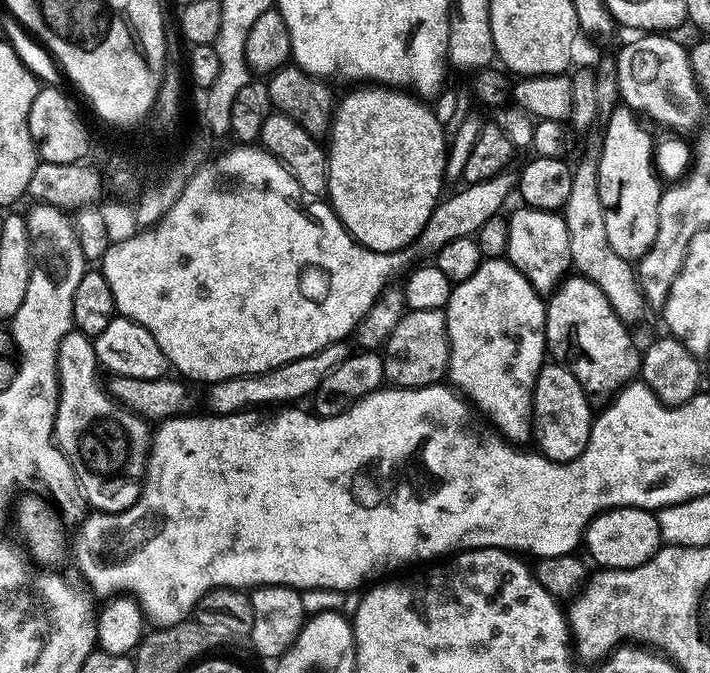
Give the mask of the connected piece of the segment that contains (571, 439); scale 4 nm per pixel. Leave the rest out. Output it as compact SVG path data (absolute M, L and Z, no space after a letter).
M546 362L540 367L534 382L532 395L532 422L534 425L534 444L540 455L559 464L578 458L590 442L590 430L594 419L593 401L584 387L570 374L565 364Z

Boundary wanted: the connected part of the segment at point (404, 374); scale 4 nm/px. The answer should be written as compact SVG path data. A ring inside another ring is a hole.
M408 310L382 345L384 379L397 388L421 388L441 383L448 375L450 342L441 310Z

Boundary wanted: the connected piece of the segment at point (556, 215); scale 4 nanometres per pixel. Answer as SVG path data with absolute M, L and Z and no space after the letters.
M520 206L516 213L508 216L508 250L506 259L527 278L530 286L541 294L551 294L569 275L572 268L570 258L570 234L566 234L566 222L559 211L547 212Z

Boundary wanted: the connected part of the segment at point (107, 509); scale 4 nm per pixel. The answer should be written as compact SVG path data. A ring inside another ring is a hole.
M75 330L68 332L58 346L56 370L60 374L56 445L70 462L89 509L100 514L124 512L140 497L153 429L149 421L136 416L129 408L123 408L109 394L102 379L102 369L96 363L93 337Z

